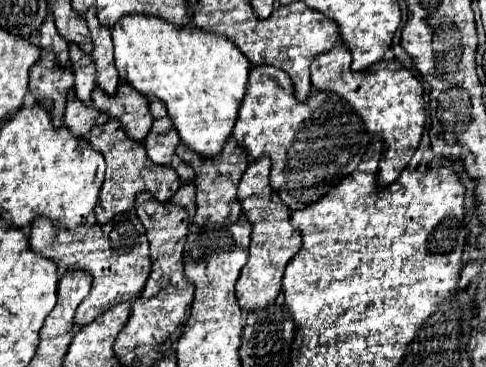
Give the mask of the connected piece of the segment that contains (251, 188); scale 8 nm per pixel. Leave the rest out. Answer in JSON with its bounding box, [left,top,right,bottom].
[236,157,302,311]

